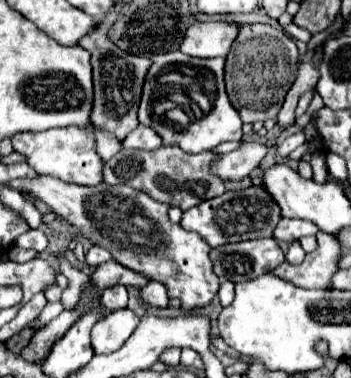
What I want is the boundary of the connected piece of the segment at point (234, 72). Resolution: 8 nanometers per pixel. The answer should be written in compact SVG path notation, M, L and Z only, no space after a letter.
M244 24L226 56L224 80L232 106L238 110L242 122L256 122L276 118L284 96L292 86L298 70L298 50L292 38L270 24Z

